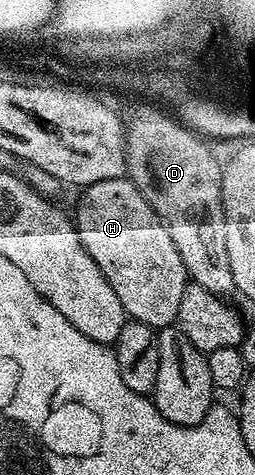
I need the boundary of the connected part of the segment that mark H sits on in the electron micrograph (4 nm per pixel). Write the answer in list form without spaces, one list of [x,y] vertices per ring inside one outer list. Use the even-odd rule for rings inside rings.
[[[127,178],[90,184],[83,192],[84,197],[76,208],[76,214],[74,213],[78,238],[82,238],[82,246],[86,246],[90,258],[98,262],[98,270],[102,270],[106,282],[114,286],[114,294],[118,294],[118,302],[122,302],[125,313],[131,319],[141,320],[157,330],[175,325],[178,306],[182,306],[184,287],[190,281],[188,271],[182,266],[178,246],[174,246],[174,238],[170,238],[158,214],[149,206],[140,189]]]

